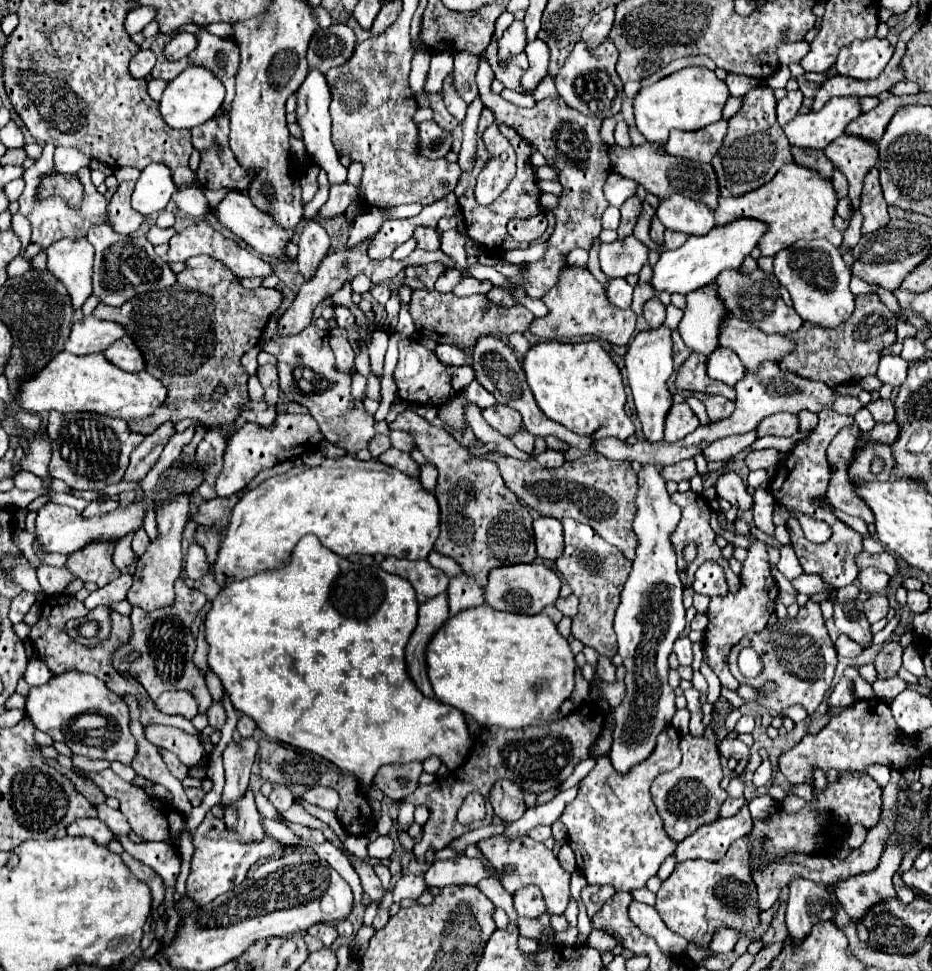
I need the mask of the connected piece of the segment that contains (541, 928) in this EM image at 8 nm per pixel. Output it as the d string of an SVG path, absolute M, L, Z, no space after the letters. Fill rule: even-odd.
M545 912L536 919L518 917L518 925L520 936L536 940L544 938L546 937L546 928L551 928L550 914Z

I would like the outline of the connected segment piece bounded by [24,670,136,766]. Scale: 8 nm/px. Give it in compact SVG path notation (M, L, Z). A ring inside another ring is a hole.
M68 670L68 674L56 674L52 676L52 680L44 686L36 686L30 688L26 694L26 716L32 720L32 724L46 732L48 736L52 736L52 740L56 742L64 742L74 754L78 756L86 756L92 760L108 760L108 762L122 762L126 766L132 764L132 758L136 756L136 738L132 738L130 732L130 714L128 714L128 706L124 706L124 700L116 694L112 694L104 682L100 682L98 678L92 678L92 674L80 674L78 670ZM78 712L96 712L104 718L110 718L116 722L118 730L120 730L120 738L116 742L116 746L110 748L90 748L86 744L78 744L74 740L68 738L68 724L72 718L78 716Z

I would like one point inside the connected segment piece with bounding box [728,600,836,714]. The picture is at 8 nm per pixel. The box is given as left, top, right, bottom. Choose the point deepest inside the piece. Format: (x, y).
(799, 657)

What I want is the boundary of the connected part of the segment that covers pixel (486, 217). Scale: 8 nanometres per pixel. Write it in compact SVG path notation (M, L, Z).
M482 110L480 124L478 124L476 163L472 171L460 176L460 182L458 182L456 190L454 190L454 194L456 194L456 198L458 198L458 206L462 208L462 216L464 216L464 224L466 224L468 236L474 238L476 242L480 242L480 246L502 254L502 252L506 252L506 250L523 248L522 245L512 240L512 236L506 232L506 224L508 224L508 220L512 220L512 218L528 218L528 216L534 216L536 212L540 212L540 206L538 206L538 192L540 192L540 190L538 190L536 184L534 184L536 180L534 180L534 176L532 176L532 172L530 172L530 170L532 170L532 164L528 162L528 154L532 152L532 148L530 148L528 142L524 142L512 128L508 128L508 126L498 126L498 128L500 128L500 134L504 134L504 138L508 138L508 142L512 144L512 148L514 148L514 152L516 152L516 158L518 158L518 160L516 160L516 168L518 168L518 170L516 170L514 180L508 184L508 188L506 188L492 204L480 206L480 204L474 200L477 176L489 158L489 154L482 141L482 134L484 130L488 128L488 124L492 124L492 122L494 122L492 112Z

